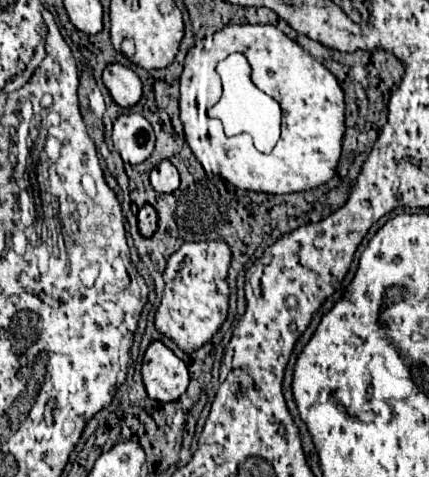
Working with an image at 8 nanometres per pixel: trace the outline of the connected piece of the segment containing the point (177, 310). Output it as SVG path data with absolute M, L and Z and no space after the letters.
M199 241L185 243L177 249L163 271L165 291L155 315L155 327L175 345L191 353L207 343L221 327L229 309L229 285L227 269L231 263L231 249L223 241Z

